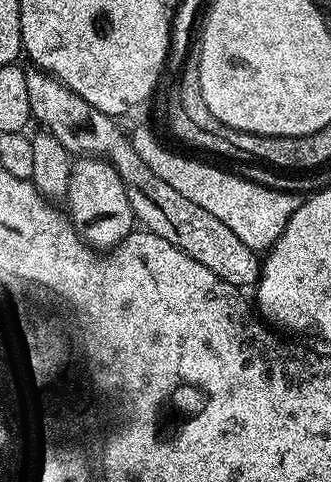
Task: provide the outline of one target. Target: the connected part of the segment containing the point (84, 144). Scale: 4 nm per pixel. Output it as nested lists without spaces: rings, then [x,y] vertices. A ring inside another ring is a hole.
[[[27,69],[26,79],[31,119],[39,122],[42,125],[39,127],[45,133],[56,136],[56,140],[68,148],[71,156],[93,156],[110,162],[128,192],[128,204],[132,204],[135,219],[149,233],[168,240],[168,244],[180,248],[233,286],[243,285],[242,274],[254,276],[259,273],[259,255],[256,251],[248,248],[248,244],[244,244],[244,240],[240,240],[240,236],[236,236],[228,224],[216,220],[216,216],[200,208],[200,204],[192,204],[192,200],[180,196],[176,188],[164,184],[164,180],[160,180],[160,176],[156,176],[156,172],[152,172],[152,168],[140,160],[130,142],[130,134],[122,131],[111,115],[100,112],[100,108],[92,108],[88,100],[76,96],[72,88],[42,70]]]

